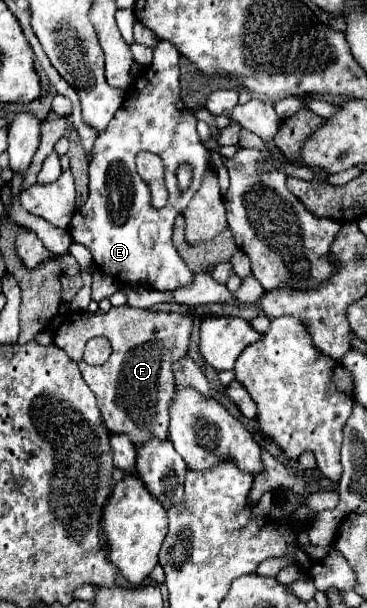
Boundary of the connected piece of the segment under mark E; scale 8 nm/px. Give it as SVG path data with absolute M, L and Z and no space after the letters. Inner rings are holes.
M160 41L154 47L152 65L142 69L134 85L126 89L122 107L94 141L90 151L90 195L84 207L74 213L68 227L72 241L90 249L98 269L114 275L118 283L170 293L188 287L194 279L194 273L172 243L172 227L174 219L200 189L204 171L210 167L210 151L196 133L196 119L180 99L178 59L176 47L170 41ZM140 151L156 153L164 161L168 203L162 209L150 205L150 191L136 173L134 157ZM180 163L190 163L194 167L194 181L186 193L178 191L176 167Z

